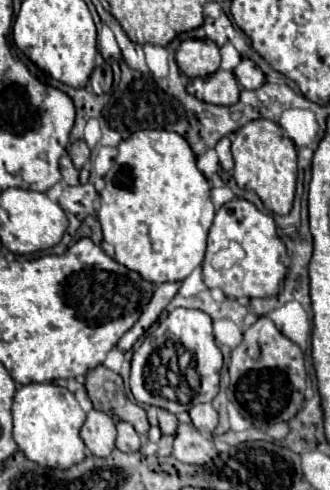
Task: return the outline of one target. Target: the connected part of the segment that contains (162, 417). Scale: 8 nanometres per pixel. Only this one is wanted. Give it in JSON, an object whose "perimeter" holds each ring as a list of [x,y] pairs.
{"perimeter":[[[158,410],[158,422],[160,422],[160,432],[162,434],[176,434],[178,420],[176,420],[174,414],[170,414],[166,410]]]}

